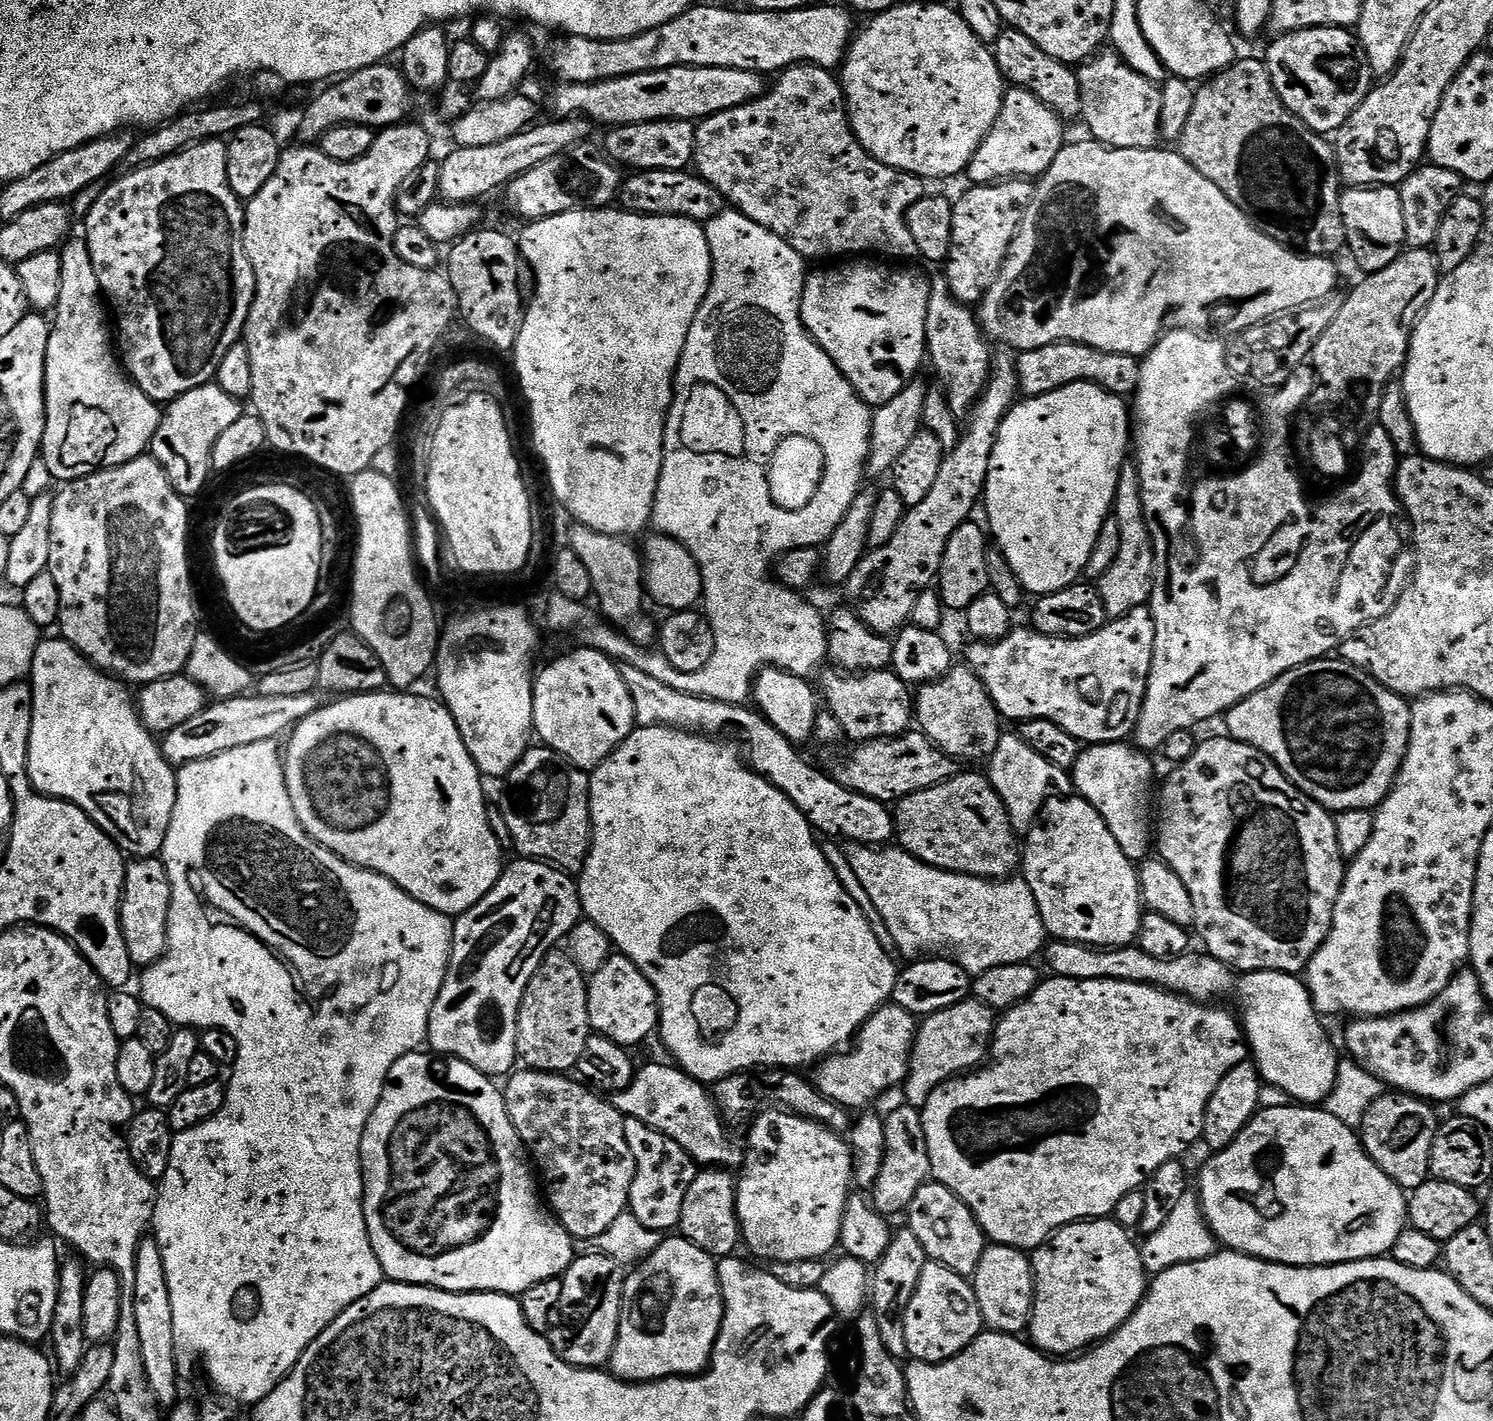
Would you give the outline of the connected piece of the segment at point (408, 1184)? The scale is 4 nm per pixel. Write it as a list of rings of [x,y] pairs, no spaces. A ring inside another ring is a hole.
[[[417,1050],[394,1062],[388,1075],[388,1087],[384,1089],[378,1106],[374,1106],[370,1122],[366,1122],[360,1147],[366,1230],[370,1246],[374,1246],[374,1254],[389,1281],[398,1284],[422,1284],[426,1288],[440,1288],[444,1292],[500,1292],[504,1296],[519,1297],[521,1292],[530,1290],[530,1286],[538,1282],[546,1282],[555,1276],[563,1277],[564,1272],[572,1264],[573,1238],[546,1207],[525,1146],[508,1117],[503,1091],[498,1084],[496,1088],[496,1084],[497,1081],[493,1077],[487,1076],[485,1072],[479,1072],[457,1056],[442,1056],[428,1050]]]

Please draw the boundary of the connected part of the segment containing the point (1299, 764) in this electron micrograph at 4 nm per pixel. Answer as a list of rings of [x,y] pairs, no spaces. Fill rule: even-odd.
[[[1325,658],[1323,660],[1311,660],[1309,664],[1298,666],[1286,674],[1282,674],[1276,681],[1268,684],[1262,690],[1258,690],[1254,695],[1247,696],[1246,699],[1235,704],[1227,712],[1227,720],[1227,735],[1231,736],[1233,740],[1241,740],[1247,744],[1252,744],[1258,750],[1265,752],[1284,771],[1286,778],[1296,787],[1302,789],[1311,800],[1316,800],[1323,808],[1338,813],[1346,810],[1362,810],[1363,808],[1372,810],[1387,798],[1388,793],[1392,791],[1393,784],[1396,782],[1396,776],[1400,773],[1404,755],[1408,752],[1412,710],[1409,701],[1405,697],[1399,696],[1397,692],[1392,692],[1386,686],[1382,686],[1367,672],[1363,672],[1360,668],[1355,668],[1353,664],[1348,664],[1345,660],[1339,658]]]

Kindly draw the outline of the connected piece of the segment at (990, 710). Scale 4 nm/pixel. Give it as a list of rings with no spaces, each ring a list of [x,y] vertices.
[[[954,666],[942,678],[919,685],[914,696],[914,720],[919,731],[926,733],[936,747],[961,761],[987,761],[1002,735],[1000,713],[996,711],[986,686],[967,666]]]

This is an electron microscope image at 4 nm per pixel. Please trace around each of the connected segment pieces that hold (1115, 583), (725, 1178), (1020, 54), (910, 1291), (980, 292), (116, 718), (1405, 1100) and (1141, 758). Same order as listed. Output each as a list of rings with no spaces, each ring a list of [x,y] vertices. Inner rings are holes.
[[[1125,463],[1120,469],[1116,499],[1114,501],[1114,518],[1118,522],[1120,531],[1120,545],[1118,558],[1102,574],[1098,581],[1100,597],[1106,606],[1109,618],[1125,616],[1135,608],[1145,607],[1152,599],[1152,582],[1156,574],[1156,555],[1152,549],[1152,535],[1146,522],[1146,514],[1142,506],[1142,490],[1140,489],[1140,475],[1135,463]]]
[[[708,1166],[697,1171],[694,1182],[690,1182],[690,1190],[686,1190],[686,1202],[682,1202],[679,1235],[714,1258],[731,1256],[742,1244],[740,1219],[736,1213],[736,1186],[731,1171],[720,1166]]]
[[[1005,27],[994,45],[994,55],[998,70],[1003,74],[1009,85],[1030,90],[1038,102],[1050,106],[1054,114],[1065,122],[1079,121],[1082,110],[1082,90],[1077,69],[1071,64],[1058,62],[1058,58],[1050,58],[1046,50],[1034,46],[1026,34],[1016,28]]]
[[[901,1227],[893,1235],[892,1242],[879,1264],[875,1265],[870,1276],[870,1308],[876,1313],[878,1330],[882,1334],[882,1342],[886,1350],[897,1358],[908,1356],[906,1344],[906,1306],[910,1306],[910,1298],[914,1298],[914,1290],[918,1290],[918,1278],[922,1278],[922,1270],[929,1264],[926,1250],[922,1250],[922,1242],[914,1238],[907,1228]]]
[[[1028,178],[968,186],[960,197],[955,197],[952,205],[952,245],[946,253],[948,265],[942,276],[948,281],[950,294],[954,294],[958,302],[969,306],[979,305],[986,290],[994,286],[1014,238],[1024,225],[1024,219],[1033,211],[1035,198],[1036,184]]]
[[[41,639],[30,673],[32,725],[28,747],[28,777],[41,796],[69,800],[89,816],[132,858],[156,858],[163,853],[176,805],[177,769],[164,757],[157,737],[148,731],[136,710],[127,683],[101,672],[67,640]]]
[[[1388,1090],[1372,1103],[1362,1118],[1358,1135],[1364,1151],[1399,1188],[1411,1190],[1429,1179],[1430,1150],[1438,1127],[1436,1112],[1432,1108],[1435,1107],[1421,1097]]]
[[[1125,741],[1114,743],[1087,745],[1081,749],[1075,766],[1070,775],[1075,791],[1088,804],[1098,810],[1100,816],[1106,822],[1115,841],[1122,847],[1122,852],[1133,862],[1147,859],[1152,846],[1152,813],[1150,814],[1150,802],[1154,800],[1154,766],[1152,758],[1135,745]]]

